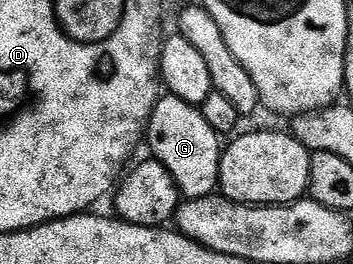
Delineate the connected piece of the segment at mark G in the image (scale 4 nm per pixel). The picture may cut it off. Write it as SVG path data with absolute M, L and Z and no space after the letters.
M168 93L160 97L158 104L153 108L151 119L147 121L146 145L151 145L154 161L159 162L173 176L179 186L180 195L184 199L209 197L219 190L219 161L223 155L221 136L209 128L209 120L205 120L202 109L190 106L185 100Z

